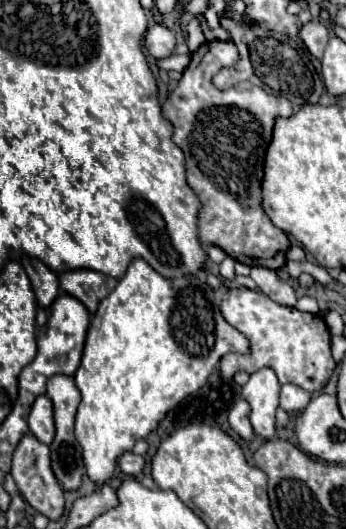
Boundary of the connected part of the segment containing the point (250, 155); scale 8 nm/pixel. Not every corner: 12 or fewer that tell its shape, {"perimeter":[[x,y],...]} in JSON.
{"perimeter":[[232,41],[192,53],[162,105],[200,197],[198,237],[246,265],[284,265],[260,203],[286,97],[212,77]]}

